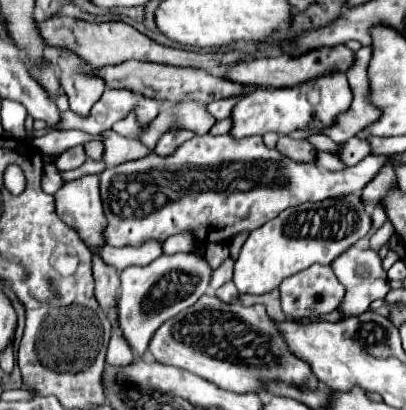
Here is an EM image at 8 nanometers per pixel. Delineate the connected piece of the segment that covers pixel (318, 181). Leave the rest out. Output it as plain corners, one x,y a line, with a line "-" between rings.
195,135
185,141
169,157
149,153
143,159
127,161
117,167
107,167
101,179
101,199
103,211
107,217
105,241
113,247
133,247
143,245
145,241
163,243
167,237
177,233
191,233
201,245
231,241
239,233
251,233
253,229
275,219
287,207
303,205
309,201
323,201
331,197
343,197
349,193
361,193
361,189
371,181
371,177
383,167
385,155
367,155
355,167
345,167
341,171
327,171
315,165
305,165
281,157
277,149
265,147
261,137
245,137
245,141
235,141
229,135
209,137

